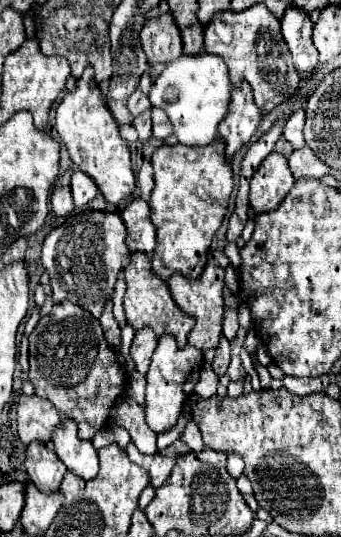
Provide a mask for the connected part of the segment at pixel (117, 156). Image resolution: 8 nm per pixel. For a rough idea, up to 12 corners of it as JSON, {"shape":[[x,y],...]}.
{"shape":[[84,69],[56,109],[72,163],[112,205],[136,177],[130,151]]}

